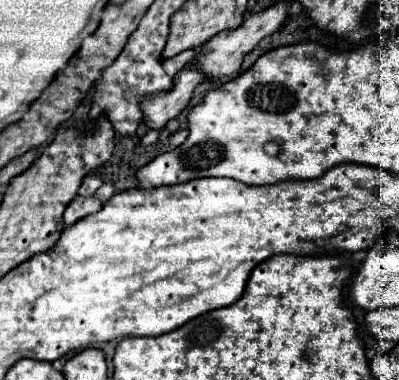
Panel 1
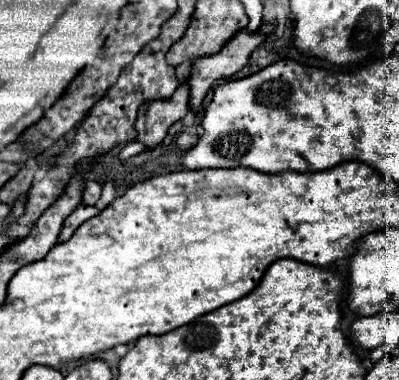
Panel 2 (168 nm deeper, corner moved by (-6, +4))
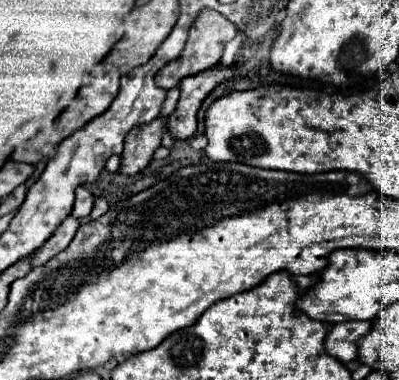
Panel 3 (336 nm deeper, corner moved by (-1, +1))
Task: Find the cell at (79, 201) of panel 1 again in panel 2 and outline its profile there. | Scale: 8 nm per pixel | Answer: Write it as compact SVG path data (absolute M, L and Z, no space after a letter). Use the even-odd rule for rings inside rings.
M80 204L80 206L78 206L78 208L64 220L64 226L62 226L62 232L60 232L60 236L58 236L58 242L66 242L66 240L70 240L72 234L76 232L76 228L78 228L80 224L84 224L88 218L94 218L96 214L98 214L98 208Z

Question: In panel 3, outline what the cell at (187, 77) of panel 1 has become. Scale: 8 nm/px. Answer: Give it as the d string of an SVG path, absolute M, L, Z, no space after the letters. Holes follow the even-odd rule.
M157 117L147 125L133 127L125 139L125 149L121 155L123 161L119 171L123 175L141 173L153 159L153 153L161 145L161 137L165 131L167 131L165 117Z

